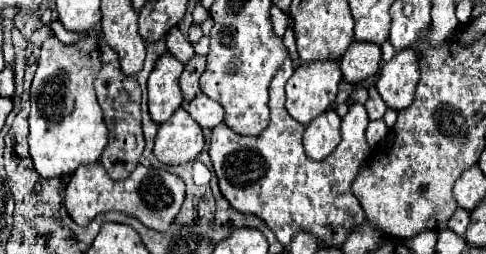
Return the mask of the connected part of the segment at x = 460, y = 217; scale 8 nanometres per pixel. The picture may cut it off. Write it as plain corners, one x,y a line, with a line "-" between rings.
456,208
456,212
454,212
452,218
448,220
448,230
452,230
452,232
458,234
458,236
464,236
466,226
468,226
468,214
466,214
466,210

